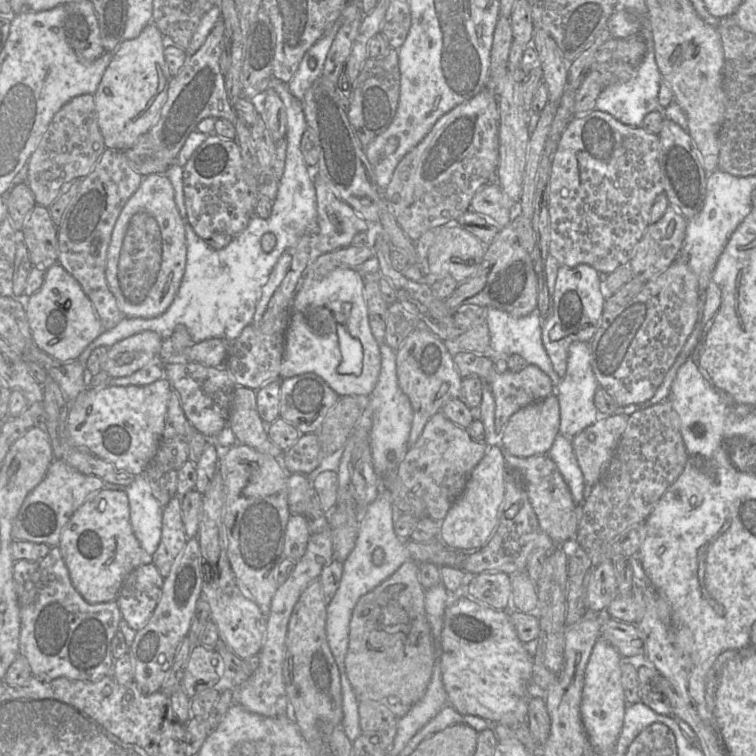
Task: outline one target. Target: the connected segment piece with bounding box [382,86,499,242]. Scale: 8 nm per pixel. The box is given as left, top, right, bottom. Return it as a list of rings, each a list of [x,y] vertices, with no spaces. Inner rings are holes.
[[[487,86],[471,99],[440,117],[429,133],[397,165],[383,190],[390,212],[406,236],[413,242],[429,229],[456,220],[467,210],[475,192],[496,178],[499,163],[499,109],[495,93]]]

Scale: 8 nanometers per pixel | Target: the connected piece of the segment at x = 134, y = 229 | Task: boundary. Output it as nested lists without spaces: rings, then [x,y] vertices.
[[[165,174],[143,176],[139,188],[128,199],[114,225],[107,250],[105,276],[110,291],[125,317],[153,318],[172,304],[186,267],[186,234],[174,198],[174,188]]]

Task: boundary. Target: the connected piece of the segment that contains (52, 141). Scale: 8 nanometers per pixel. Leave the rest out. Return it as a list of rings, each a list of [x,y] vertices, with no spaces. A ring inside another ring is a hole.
[[[82,94],[63,105],[27,163],[27,184],[36,204],[50,207],[74,179],[83,179],[93,170],[105,149],[94,96]]]

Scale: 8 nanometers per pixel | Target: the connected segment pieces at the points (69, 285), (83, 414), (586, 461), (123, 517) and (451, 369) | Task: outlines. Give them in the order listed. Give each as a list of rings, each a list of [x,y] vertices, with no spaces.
[[[59,263],[46,270],[42,287],[28,297],[26,314],[34,343],[61,362],[78,360],[84,349],[103,333],[91,301],[80,284]]]
[[[166,377],[144,385],[106,385],[87,387],[71,403],[68,414],[68,431],[71,441],[87,448],[95,456],[112,463],[118,470],[133,475],[144,474],[156,454],[161,439],[172,386]]]
[[[602,416],[571,438],[587,488],[594,486],[607,470],[627,426],[628,416]]]
[[[104,484],[102,489],[88,497],[73,513],[60,536],[58,547],[68,569],[72,585],[90,604],[114,601],[128,574],[140,565],[151,562],[151,556],[142,549],[133,533],[126,487]]]
[[[425,327],[415,328],[396,350],[398,384],[408,396],[413,410],[408,448],[416,443],[427,421],[441,411],[446,401],[462,398],[462,378],[453,356],[445,342]]]

